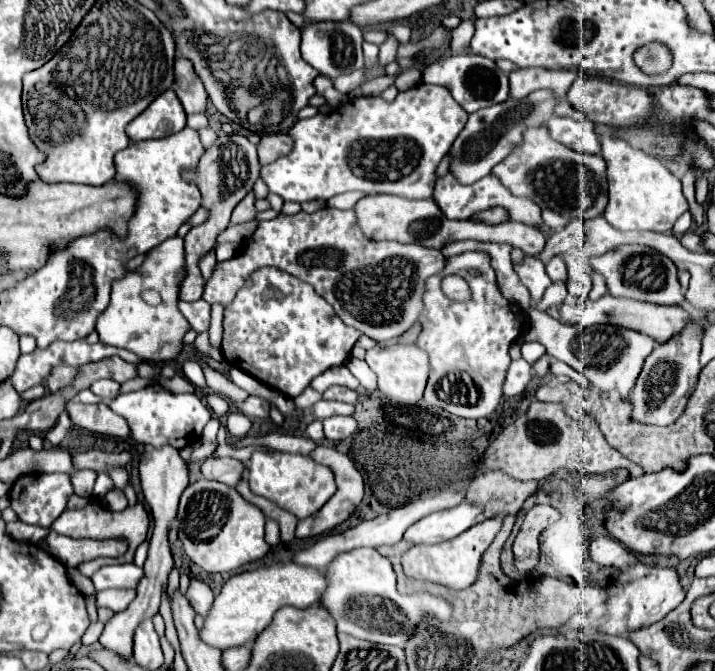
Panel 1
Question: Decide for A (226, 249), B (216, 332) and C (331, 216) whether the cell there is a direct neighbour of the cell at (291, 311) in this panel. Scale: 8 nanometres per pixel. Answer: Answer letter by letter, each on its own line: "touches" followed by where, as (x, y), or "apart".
A: apart
B: touches (223, 327)
C: touches (305, 283)

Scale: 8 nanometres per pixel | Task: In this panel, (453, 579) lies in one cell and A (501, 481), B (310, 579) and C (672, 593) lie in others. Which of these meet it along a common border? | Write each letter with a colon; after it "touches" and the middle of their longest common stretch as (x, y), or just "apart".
A: touches (492, 517)
B: apart
C: apart

